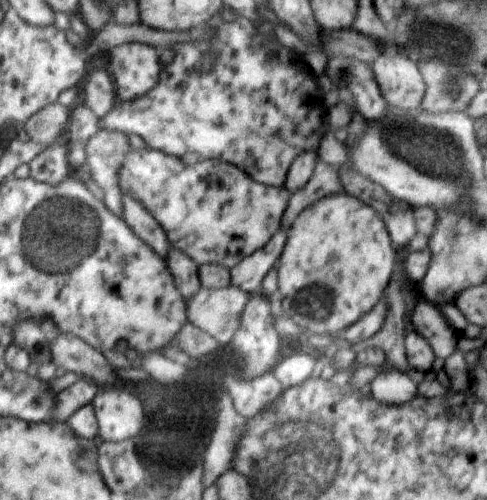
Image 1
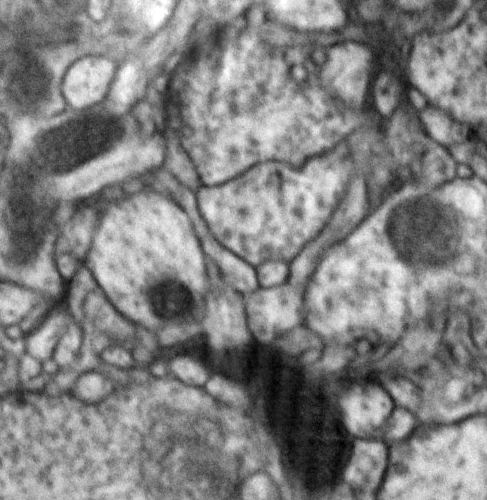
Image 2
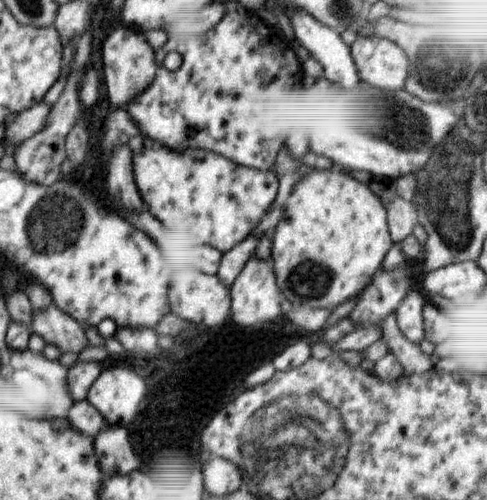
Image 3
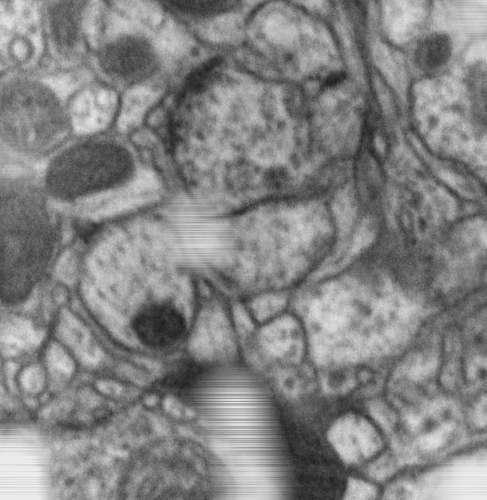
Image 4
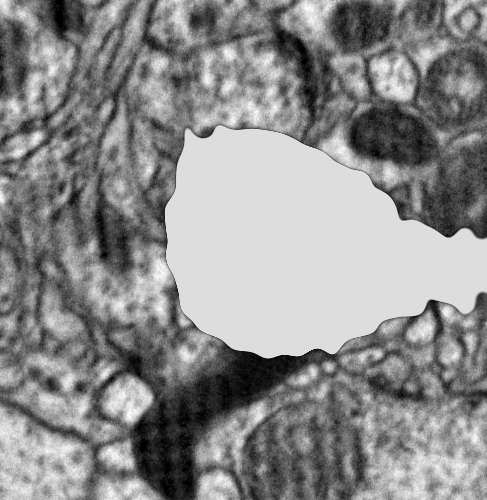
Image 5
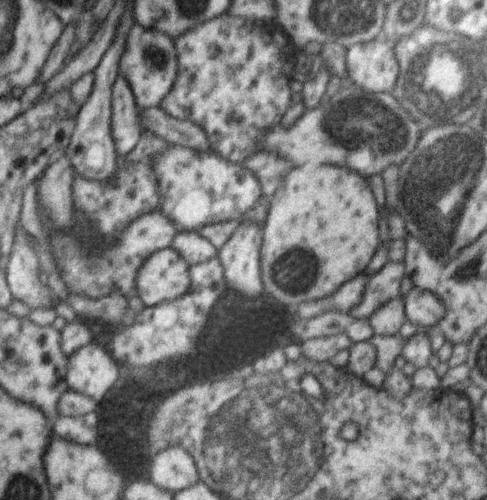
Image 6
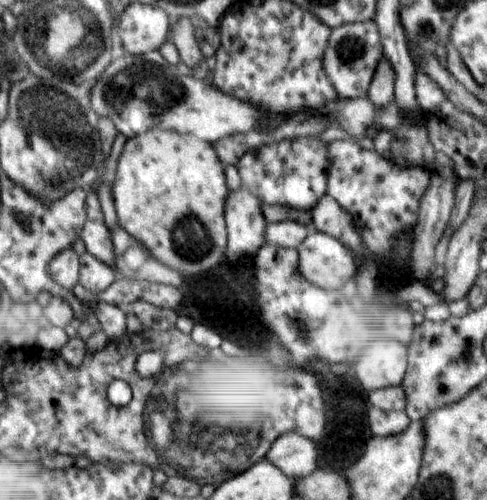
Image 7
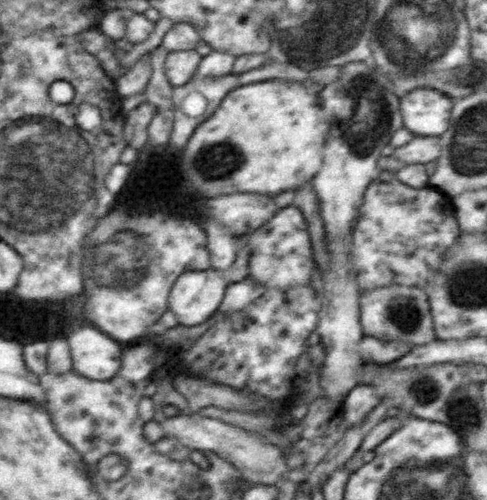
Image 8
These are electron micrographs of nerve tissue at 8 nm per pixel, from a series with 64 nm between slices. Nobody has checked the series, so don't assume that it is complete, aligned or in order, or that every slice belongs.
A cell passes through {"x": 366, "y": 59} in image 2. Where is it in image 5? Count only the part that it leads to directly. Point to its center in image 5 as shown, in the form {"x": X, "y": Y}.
{"x": 156, "y": 80}

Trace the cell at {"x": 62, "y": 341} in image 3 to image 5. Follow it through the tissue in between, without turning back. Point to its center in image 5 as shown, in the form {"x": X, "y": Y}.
{"x": 67, "y": 326}

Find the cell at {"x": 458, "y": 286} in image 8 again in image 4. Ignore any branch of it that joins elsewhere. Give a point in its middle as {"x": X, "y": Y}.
{"x": 301, "y": 46}

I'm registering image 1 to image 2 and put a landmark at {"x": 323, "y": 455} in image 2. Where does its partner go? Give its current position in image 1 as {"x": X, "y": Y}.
{"x": 163, "y": 455}

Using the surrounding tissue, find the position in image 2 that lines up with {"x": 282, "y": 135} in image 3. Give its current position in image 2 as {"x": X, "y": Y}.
{"x": 190, "y": 150}

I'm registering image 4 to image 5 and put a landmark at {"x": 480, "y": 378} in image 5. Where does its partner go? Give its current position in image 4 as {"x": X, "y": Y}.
{"x": 0, "y": 407}

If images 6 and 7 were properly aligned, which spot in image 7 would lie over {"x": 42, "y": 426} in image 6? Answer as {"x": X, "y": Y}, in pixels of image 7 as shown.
{"x": 426, "y": 426}

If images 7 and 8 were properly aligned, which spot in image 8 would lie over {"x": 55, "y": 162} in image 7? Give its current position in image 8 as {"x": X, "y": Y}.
{"x": 290, "y": 25}

